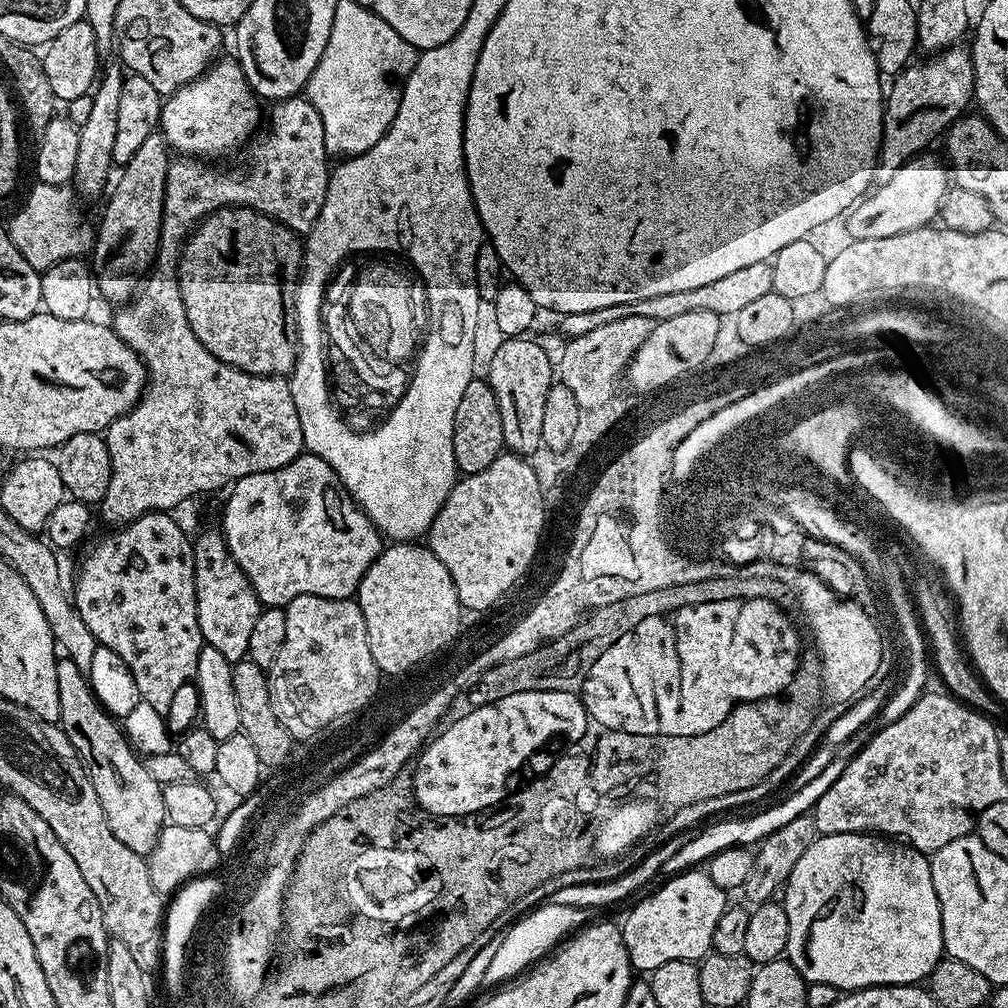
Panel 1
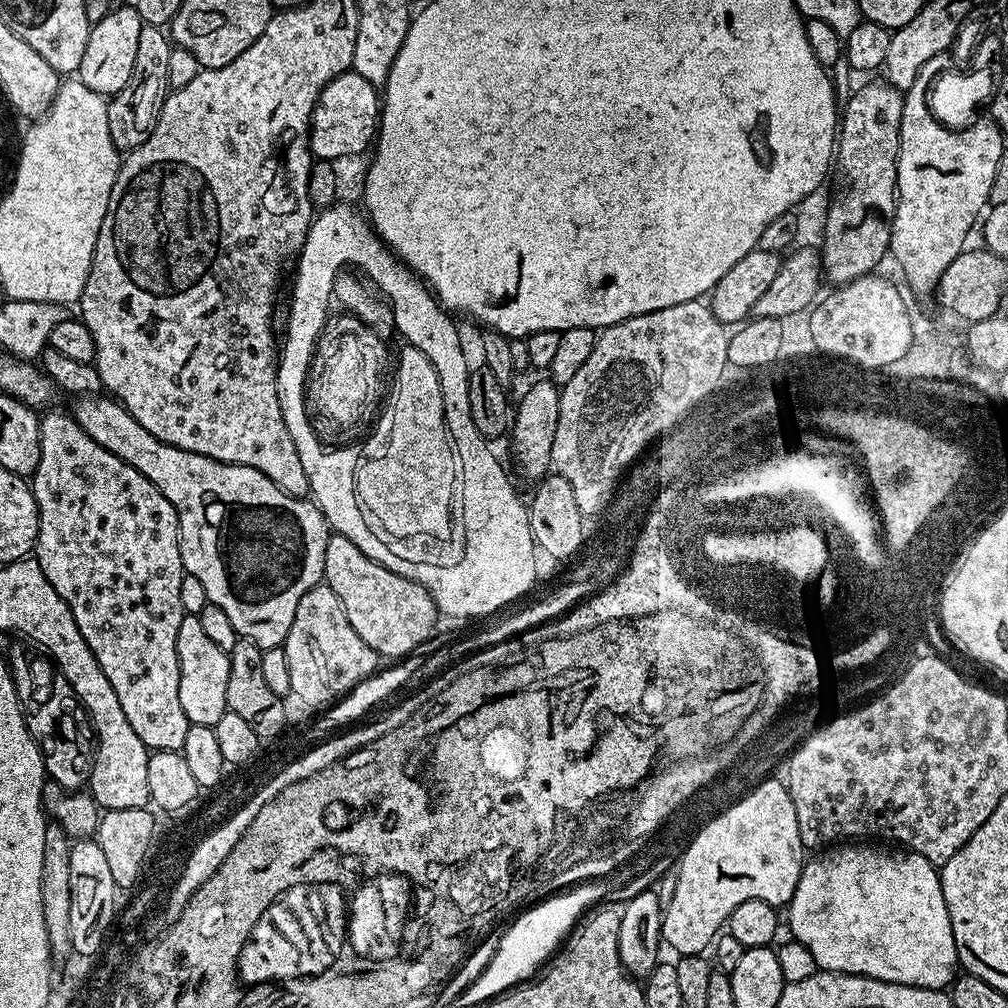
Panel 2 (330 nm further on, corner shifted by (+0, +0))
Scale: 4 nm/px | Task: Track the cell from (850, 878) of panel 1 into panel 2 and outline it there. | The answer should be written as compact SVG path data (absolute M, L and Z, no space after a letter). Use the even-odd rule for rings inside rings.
M844 842L839 846L829 847L805 863L802 874L798 878L798 886L794 890L792 900L786 906L786 928L792 931L792 936L812 955L817 969L826 972L841 972L842 974L862 974L866 978L878 978L887 984L902 986L918 986L919 988L947 989L958 975L958 957L954 930L950 926L950 914L946 906L946 898L942 894L940 873L937 865L931 864L922 854L911 850L896 850L887 852L884 848L871 848L868 842Z

